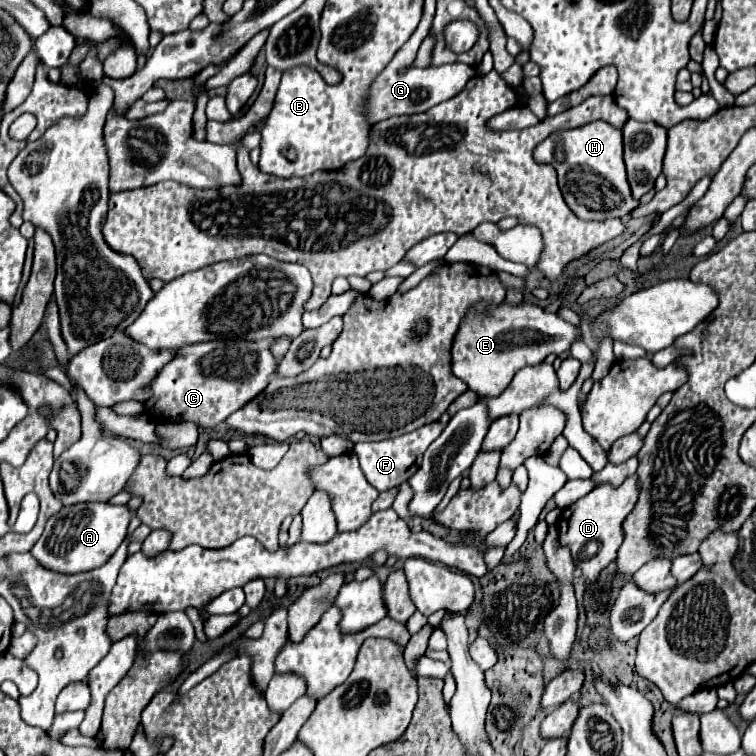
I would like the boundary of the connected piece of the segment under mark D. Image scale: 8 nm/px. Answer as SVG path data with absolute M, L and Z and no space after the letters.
M634 474L634 476L626 478L620 486L600 484L588 496L580 498L578 502L574 502L566 510L562 510L560 520L558 520L560 540L566 546L570 546L572 560L578 568L582 568L584 580L588 584L594 584L600 570L606 568L616 558L616 552L618 552L622 536L624 536L622 524L624 524L624 518L634 510L638 492L640 492L640 486L638 486L638 478Z

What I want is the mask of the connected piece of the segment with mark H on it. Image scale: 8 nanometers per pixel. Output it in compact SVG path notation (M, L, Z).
M590 122L576 130L558 130L550 134L532 152L538 164L554 166L558 174L558 186L568 208L582 220L626 218L640 206L632 198L626 168L622 160L622 132L608 122Z

